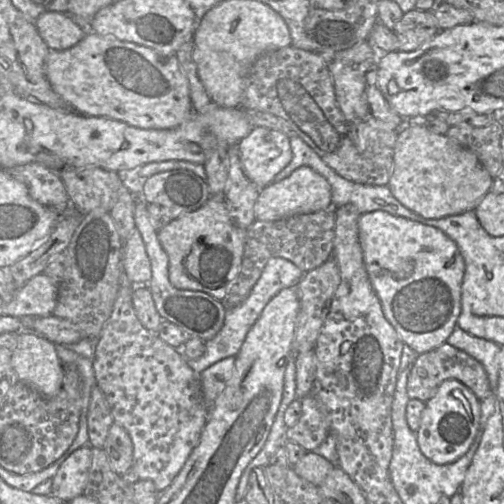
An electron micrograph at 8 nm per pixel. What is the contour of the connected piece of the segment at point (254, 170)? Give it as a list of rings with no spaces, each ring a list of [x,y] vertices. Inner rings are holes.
[[[256,126],[238,142],[239,157],[246,176],[262,189],[292,159],[290,138],[275,129]]]

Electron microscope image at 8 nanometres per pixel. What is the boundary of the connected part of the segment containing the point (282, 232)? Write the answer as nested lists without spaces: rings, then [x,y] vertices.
[[[331,203],[326,209],[318,212],[294,215],[275,221],[256,220],[251,224],[246,230],[239,271],[230,283],[224,300],[221,300],[226,307],[237,307],[248,298],[270,258],[287,259],[304,273],[319,267],[332,258],[337,208],[336,205]]]

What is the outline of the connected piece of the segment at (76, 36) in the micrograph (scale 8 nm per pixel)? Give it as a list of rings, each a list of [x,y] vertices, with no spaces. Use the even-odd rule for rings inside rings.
[[[45,12],[36,19],[35,24],[50,50],[69,49],[87,33],[69,13]]]

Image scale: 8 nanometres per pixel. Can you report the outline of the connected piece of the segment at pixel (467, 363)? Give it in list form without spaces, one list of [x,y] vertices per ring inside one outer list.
[[[444,343],[416,357],[409,369],[406,385],[407,395],[411,400],[427,402],[446,380],[461,382],[479,400],[483,400],[491,394],[488,376],[482,364],[464,351]]]

